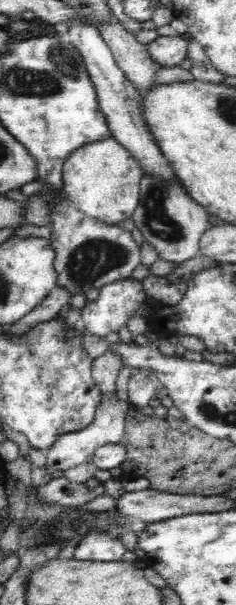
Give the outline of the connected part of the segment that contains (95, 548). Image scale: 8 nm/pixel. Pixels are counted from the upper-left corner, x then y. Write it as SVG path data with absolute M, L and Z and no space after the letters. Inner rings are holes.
M90 529L75 548L76 561L120 561L126 548L120 538Z

